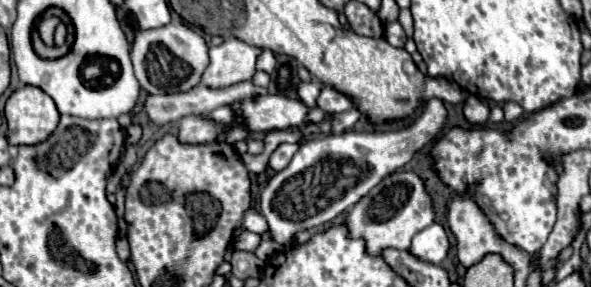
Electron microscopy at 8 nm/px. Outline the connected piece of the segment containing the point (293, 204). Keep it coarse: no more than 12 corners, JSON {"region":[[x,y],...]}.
{"region":[[408,129],[302,143],[258,209],[272,239],[334,221],[440,133]]}

